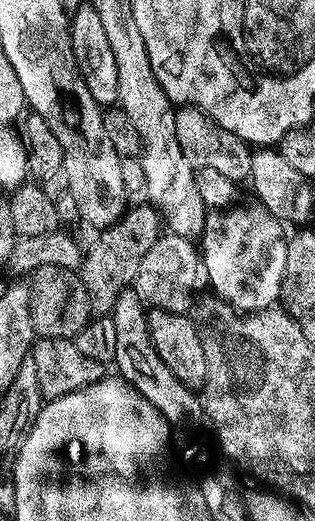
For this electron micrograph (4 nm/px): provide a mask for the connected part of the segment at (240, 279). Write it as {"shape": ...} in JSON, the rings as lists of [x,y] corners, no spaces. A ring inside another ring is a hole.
{"shape":[[[236,207],[223,210],[221,213],[215,214],[218,215],[215,219],[213,216],[209,220],[200,241],[200,259],[202,255],[204,271],[214,291],[212,293],[222,303],[233,308],[235,312],[250,315],[256,311],[265,311],[267,308],[275,306],[281,298],[286,239],[284,234],[282,235],[283,224],[265,209],[245,211],[242,207]]]}

